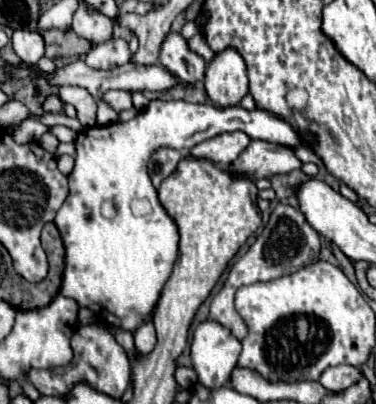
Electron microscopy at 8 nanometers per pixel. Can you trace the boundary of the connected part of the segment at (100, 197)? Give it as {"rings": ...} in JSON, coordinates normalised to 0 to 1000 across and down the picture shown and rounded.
{"rings":[[[404,248],[394,257],[394,272],[367,277],[362,292],[340,302],[218,317],[202,342],[202,406],[191,431],[181,436],[186,480],[144,540],[144,554],[154,559],[176,614],[176,663],[165,678],[160,728],[202,743],[218,762],[239,762],[255,782],[271,782],[282,802],[324,807],[346,822],[356,822],[383,792],[394,792],[473,629],[473,559],[426,505],[415,465],[388,421],[399,376],[410,376],[410,366],[420,361],[452,361],[500,376],[532,351],[622,322],[644,322],[665,342],[729,347],[734,356],[771,366],[824,366],[835,356],[830,327],[787,322],[771,302],[713,272],[649,272],[644,262],[585,267],[569,257],[500,257],[484,248]]]}

